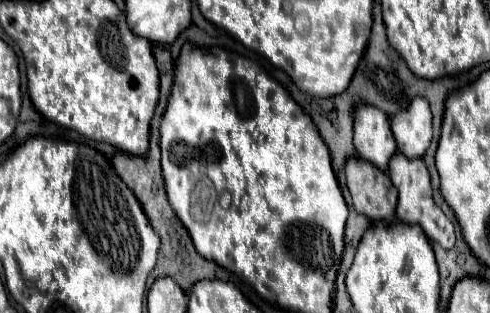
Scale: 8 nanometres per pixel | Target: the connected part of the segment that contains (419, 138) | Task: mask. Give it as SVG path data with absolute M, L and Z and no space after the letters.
M415 97L405 111L391 119L391 129L397 139L399 153L423 157L431 143L431 111L425 97Z

